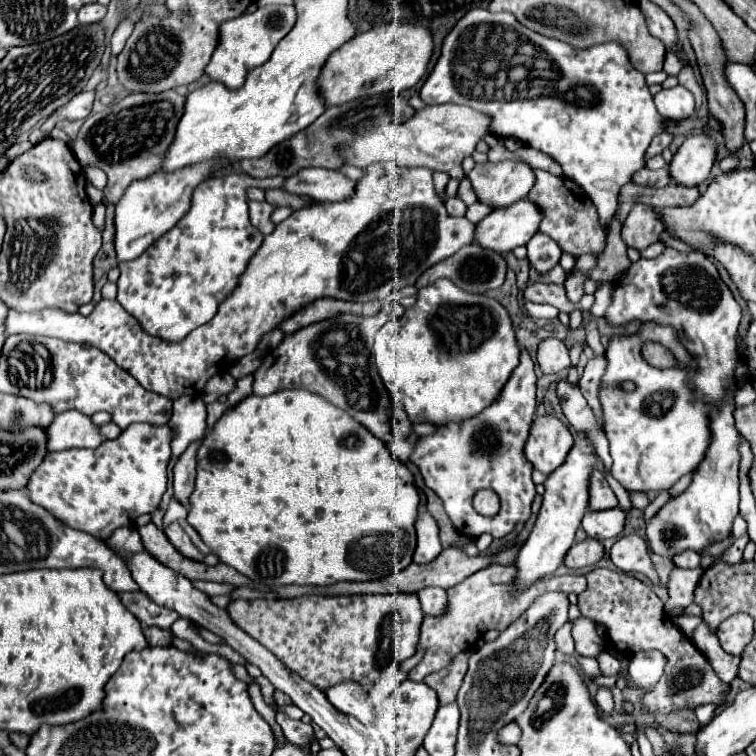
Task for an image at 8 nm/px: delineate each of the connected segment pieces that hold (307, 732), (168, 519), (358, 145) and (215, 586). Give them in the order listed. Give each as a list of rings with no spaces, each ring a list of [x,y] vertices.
[[[276,713],[276,719],[278,719],[280,727],[284,729],[286,739],[288,739],[290,743],[294,743],[294,745],[310,745],[312,741],[318,741],[310,723],[294,721],[294,719],[286,717],[284,713]]]
[[[172,499],[170,505],[168,505],[168,511],[166,511],[164,519],[162,519],[162,527],[166,529],[172,521],[182,521],[186,517],[186,513],[188,513],[188,509],[184,509],[184,505],[180,505],[178,501]]]
[[[428,105],[404,123],[380,125],[370,131],[358,133],[352,141],[338,149],[344,163],[354,167],[368,167],[372,163],[394,161],[400,167],[428,167],[432,171],[444,171],[458,181],[464,177],[462,159],[472,155],[476,143],[486,137],[490,117],[462,105]]]
[[[194,581],[192,583],[196,589],[200,589],[202,593],[206,593],[206,595],[228,595],[234,587],[230,587],[230,585],[222,585],[222,583],[212,583],[212,581]]]

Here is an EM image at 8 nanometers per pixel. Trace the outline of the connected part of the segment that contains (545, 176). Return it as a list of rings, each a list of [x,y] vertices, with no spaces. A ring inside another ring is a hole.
[[[534,169],[534,175],[536,183],[526,199],[534,203],[542,213],[538,233],[546,233],[558,243],[562,253],[574,257],[580,257],[580,253],[600,253],[606,245],[606,235],[604,229],[598,225],[598,213],[590,197],[586,197],[586,191],[568,177],[556,177],[542,169]]]

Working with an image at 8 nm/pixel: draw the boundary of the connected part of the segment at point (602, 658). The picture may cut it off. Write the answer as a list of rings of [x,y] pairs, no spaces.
[[[602,651],[602,653],[598,655],[598,663],[600,663],[602,675],[606,675],[606,677],[618,675],[618,671],[620,671],[620,661],[618,661],[614,655],[610,655],[608,651]]]

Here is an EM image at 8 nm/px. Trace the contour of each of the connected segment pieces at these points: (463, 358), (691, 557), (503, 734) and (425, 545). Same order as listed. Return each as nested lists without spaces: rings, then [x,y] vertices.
[[[436,281],[420,289],[414,309],[406,309],[402,317],[388,320],[378,330],[387,337],[384,367],[379,367],[378,373],[394,405],[404,409],[412,423],[446,425],[478,415],[498,399],[502,387],[518,367],[520,347],[508,311],[496,299],[466,293],[452,281]]]
[[[686,551],[686,553],[674,557],[674,565],[682,567],[682,569],[698,569],[700,567],[700,555],[694,551]]]
[[[511,722],[508,725],[505,725],[498,732],[498,741],[504,743],[505,745],[514,744],[517,745],[521,737],[521,730],[515,722]]]
[[[420,505],[420,515],[416,521],[416,533],[418,533],[418,547],[414,551],[414,563],[430,563],[434,561],[440,551],[440,537],[438,537],[438,525],[432,519],[432,515],[426,511],[426,507]]]

